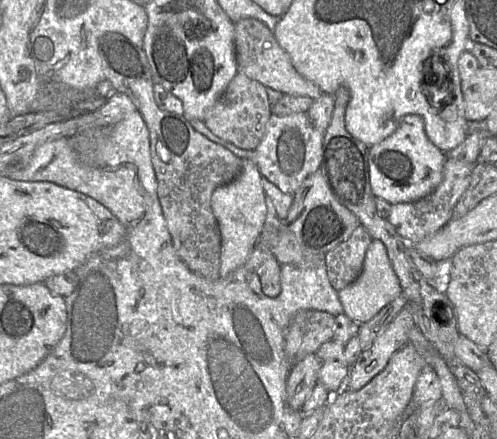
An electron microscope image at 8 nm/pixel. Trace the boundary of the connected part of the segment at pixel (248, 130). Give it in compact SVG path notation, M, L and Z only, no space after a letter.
M237 72L206 114L203 122L219 138L239 148L254 150L264 136L266 124L271 115L271 105L267 97L264 85Z

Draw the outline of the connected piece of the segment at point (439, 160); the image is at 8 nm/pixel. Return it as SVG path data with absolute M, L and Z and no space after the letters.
M415 114L406 115L392 135L368 148L372 193L391 204L419 200L441 183L446 160L446 153L427 137L423 118Z

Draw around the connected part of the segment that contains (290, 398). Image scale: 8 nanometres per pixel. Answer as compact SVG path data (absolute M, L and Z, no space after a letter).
M308 354L296 362L286 381L286 404L292 410L301 410L306 399L318 382L321 368L318 357Z

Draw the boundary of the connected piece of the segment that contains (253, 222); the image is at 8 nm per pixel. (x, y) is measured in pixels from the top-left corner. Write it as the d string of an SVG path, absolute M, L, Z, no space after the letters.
M248 158L242 159L242 169L235 180L213 191L211 209L220 232L220 278L244 265L258 242L266 218L265 195L261 173Z

